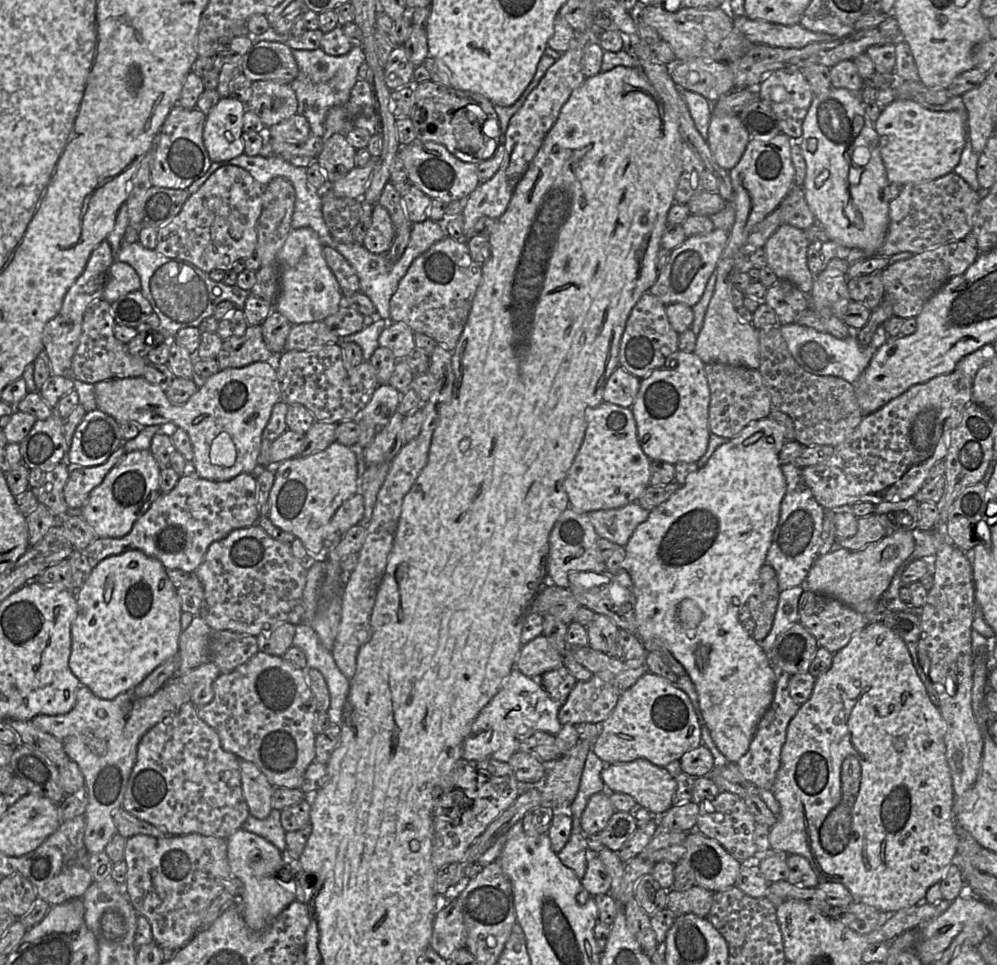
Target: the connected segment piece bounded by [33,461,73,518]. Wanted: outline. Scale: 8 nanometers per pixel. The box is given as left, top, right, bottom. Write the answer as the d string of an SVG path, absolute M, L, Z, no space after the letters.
M66 461L57 464L51 471L44 473L41 485L33 489L38 502L45 505L57 518L68 511L63 489L72 468Z

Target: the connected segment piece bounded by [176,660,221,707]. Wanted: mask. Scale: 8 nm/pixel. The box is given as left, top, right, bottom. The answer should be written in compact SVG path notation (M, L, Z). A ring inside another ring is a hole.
M208 660L188 673L176 676L179 676L181 683L188 689L191 696L190 702L196 707L202 707L212 701L214 697L213 682L220 674L218 666Z

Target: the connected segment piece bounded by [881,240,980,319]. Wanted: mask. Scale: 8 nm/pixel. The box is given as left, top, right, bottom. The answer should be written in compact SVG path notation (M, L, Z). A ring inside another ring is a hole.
M958 240L889 264L881 271L881 279L884 298L891 301L894 316L903 319L916 318L924 304L951 278L963 274L979 254L977 247L967 244L964 240Z

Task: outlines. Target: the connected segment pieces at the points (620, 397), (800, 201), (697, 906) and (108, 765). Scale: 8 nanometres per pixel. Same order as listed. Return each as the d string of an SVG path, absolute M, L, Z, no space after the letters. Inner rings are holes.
M618 366L608 378L603 401L631 408L640 388L640 379Z
M792 186L778 206L781 224L789 224L805 230L816 222L804 195L803 186Z
M698 885L688 890L668 890L666 908L676 917L684 914L695 914L698 917L706 918L714 900L714 892Z
M80 685L76 693L76 703L66 714L35 716L31 721L40 730L58 739L68 757L77 763L83 774L88 803L85 811L84 844L90 854L100 853L117 832L113 813L122 807L123 799L133 766L136 762L137 747L143 735L158 722L176 710L164 688L146 698L137 698L133 692L124 692L112 700L97 697L87 686Z

